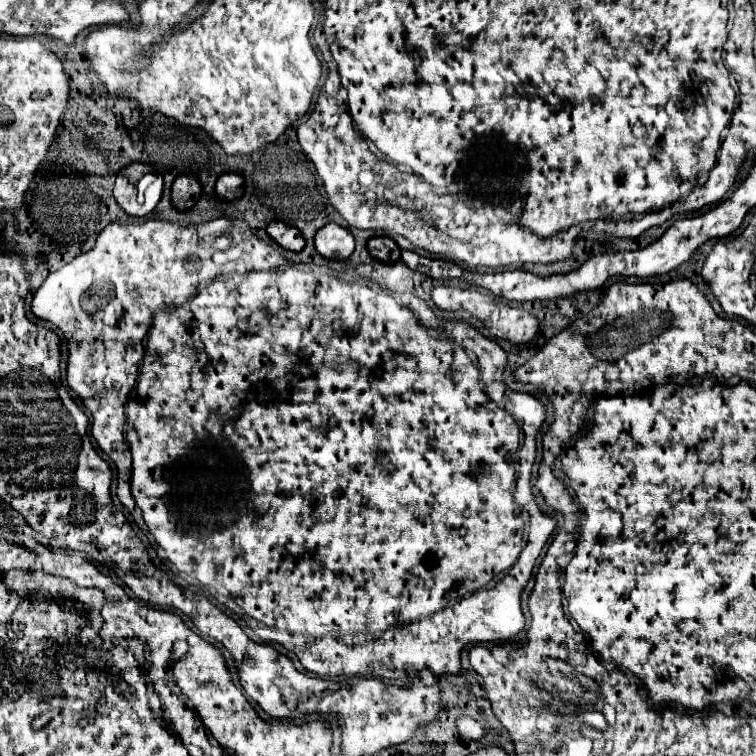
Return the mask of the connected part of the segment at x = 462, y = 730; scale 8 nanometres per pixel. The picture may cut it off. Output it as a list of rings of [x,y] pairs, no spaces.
[[[469,716],[457,718],[457,730],[459,730],[459,734],[465,734],[471,740],[479,740],[483,736],[483,726]]]

